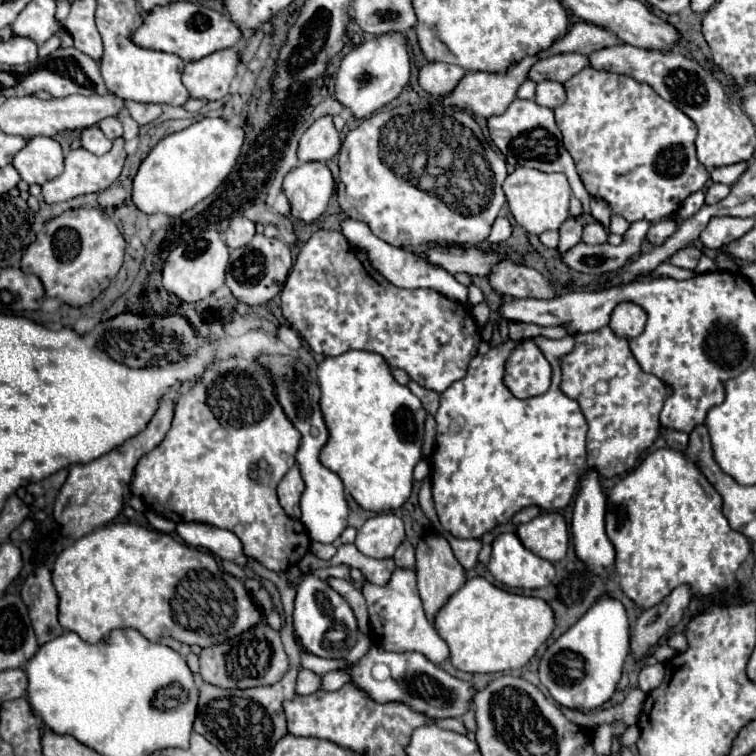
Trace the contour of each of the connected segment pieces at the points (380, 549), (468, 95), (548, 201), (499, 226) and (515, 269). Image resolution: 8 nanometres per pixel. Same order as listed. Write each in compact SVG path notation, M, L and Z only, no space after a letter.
M380 513L370 517L356 535L356 547L360 553L384 559L392 557L396 547L404 541L402 519L394 513Z
M524 57L522 61L516 61L510 65L506 73L488 73L488 71L468 71L466 77L454 87L454 91L446 93L446 97L440 97L442 105L452 105L458 109L468 111L474 117L492 117L506 111L506 107L516 99L516 89L526 81L528 69L538 61L538 57Z
M518 167L506 177L502 189L516 223L528 233L540 235L544 231L558 229L568 219L568 201L572 197L572 189L562 173L542 173L538 169Z
M500 215L500 217L494 221L494 225L492 225L492 231L490 231L490 235L488 235L488 243L490 243L490 245L498 245L498 243L506 241L510 235L512 235L512 225L510 225L510 221L508 221L506 217Z
M500 261L490 273L490 285L502 295L512 297L556 297L552 283L532 267L516 265L512 261Z

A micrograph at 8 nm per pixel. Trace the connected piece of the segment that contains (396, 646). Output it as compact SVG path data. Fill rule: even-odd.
M396 567L390 581L386 585L374 585L370 581L364 581L362 595L368 601L368 613L370 613L370 629L372 629L372 641L394 653L406 653L406 651L418 651L426 655L432 663L440 665L450 657L450 649L446 641L436 633L436 629L428 623L422 601L416 589L416 573L414 569Z

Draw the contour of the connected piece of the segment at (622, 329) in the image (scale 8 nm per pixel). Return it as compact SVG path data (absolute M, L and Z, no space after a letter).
M624 301L618 303L614 307L614 313L610 315L610 329L614 329L614 333L618 333L618 337L638 337L644 331L644 323L646 323L646 313L642 311L642 307Z

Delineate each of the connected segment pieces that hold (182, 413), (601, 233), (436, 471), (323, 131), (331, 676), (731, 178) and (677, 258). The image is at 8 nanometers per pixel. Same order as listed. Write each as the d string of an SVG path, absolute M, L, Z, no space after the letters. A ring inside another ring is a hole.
M228 357L216 363L202 375L198 383L184 389L176 409L172 427L164 441L146 453L134 471L130 489L144 505L174 523L198 521L232 531L244 547L248 557L258 559L270 571L286 573L310 551L310 537L298 519L292 519L292 545L290 545L290 517L278 503L276 488L286 471L296 463L294 453L300 445L300 433L284 415L276 401L274 387L266 371L254 361L244 357Z
M598 221L588 223L584 227L584 233L582 233L582 241L584 243L606 243L606 239L608 239L608 235L606 235L604 227Z
M538 335L534 337L534 343L542 349L554 373L552 385L544 395L518 399L506 387L504 365L518 345L512 339L492 347L486 355L476 355L468 365L466 377L450 385L450 389L440 395L440 409L434 415L438 423L438 435L430 455L432 499L442 527L458 539L478 539L484 533L510 523L510 519L528 505L538 505L546 511L566 507L576 491L578 477L586 469L588 427L578 403L566 397L560 389L560 359L574 349L574 337L566 335L564 339L548 339Z
M330 117L316 119L300 139L298 159L302 163L308 161L328 161L340 151L340 135L330 121Z
M338 669L334 673L326 673L322 677L322 689L326 689L326 691L340 689L344 685L344 681L348 681L348 679L350 679L350 673L348 671L342 671L342 669Z
M746 161L734 163L734 165L726 165L726 167L718 167L712 171L712 179L724 185L734 185L734 181L738 181L738 177L746 171Z
M688 245L686 249L678 249L678 253L674 253L674 257L670 257L670 263L682 269L694 269L698 265L698 259L702 257L700 249L696 249L694 245Z

